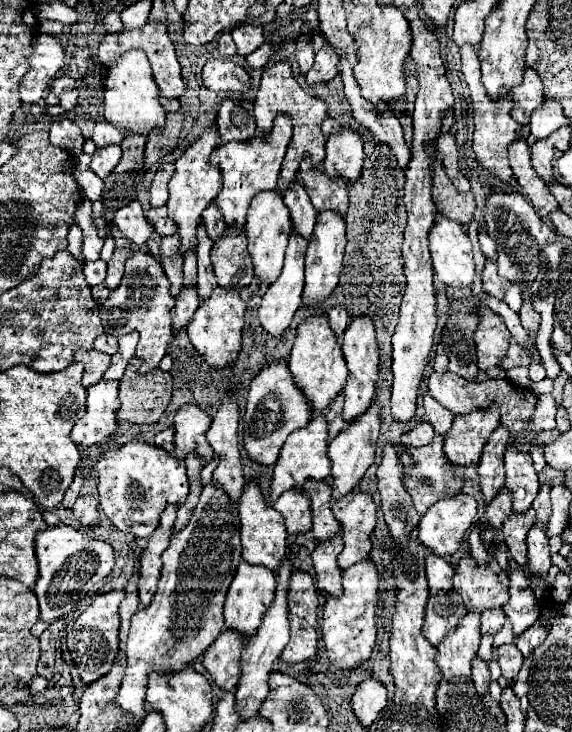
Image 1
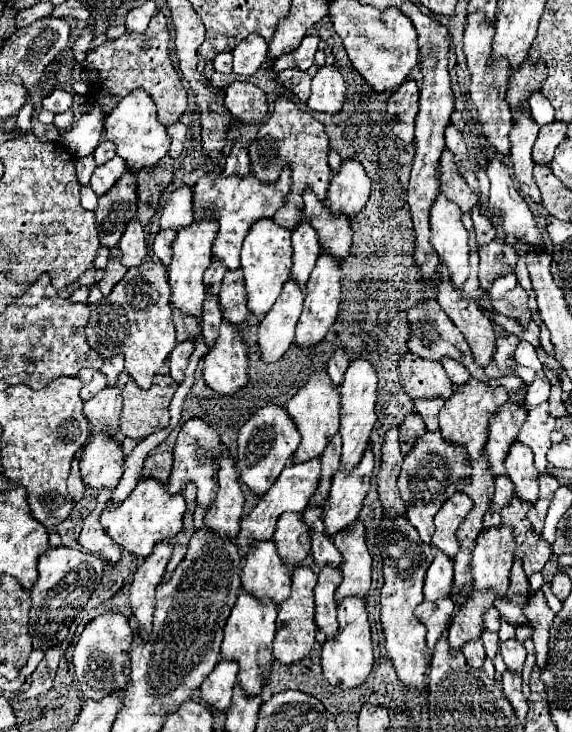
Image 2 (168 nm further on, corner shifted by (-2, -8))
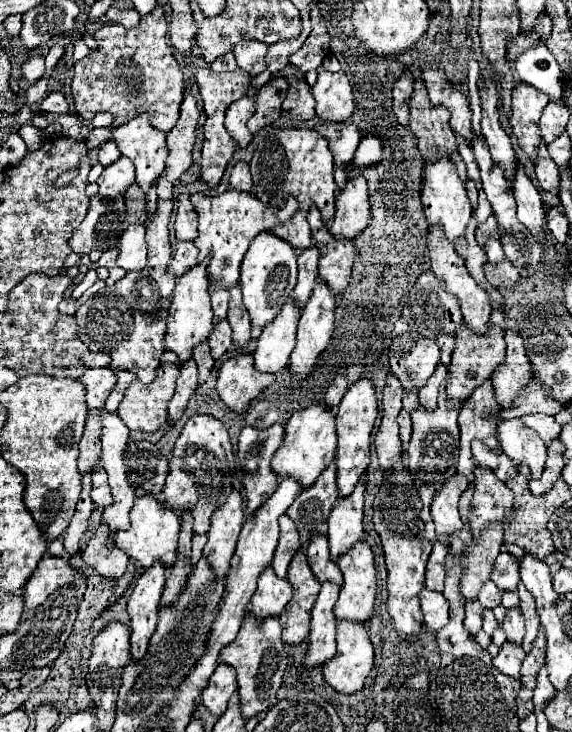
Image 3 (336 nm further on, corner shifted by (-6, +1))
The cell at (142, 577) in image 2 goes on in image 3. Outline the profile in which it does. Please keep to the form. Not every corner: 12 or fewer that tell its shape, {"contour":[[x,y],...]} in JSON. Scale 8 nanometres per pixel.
{"contour":[[162,564],[148,568],[128,600],[130,656],[138,662],[158,622],[166,584]]}

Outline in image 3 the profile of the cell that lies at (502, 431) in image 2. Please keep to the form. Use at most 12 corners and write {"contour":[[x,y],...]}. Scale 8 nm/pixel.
{"contour":[[504,332],[506,358],[494,370],[498,404],[510,408],[532,382],[522,338]]}

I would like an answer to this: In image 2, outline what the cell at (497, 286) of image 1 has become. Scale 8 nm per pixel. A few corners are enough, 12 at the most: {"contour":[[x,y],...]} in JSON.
{"contour":[[492,241],[480,247],[480,287],[488,293],[512,273],[516,251]]}

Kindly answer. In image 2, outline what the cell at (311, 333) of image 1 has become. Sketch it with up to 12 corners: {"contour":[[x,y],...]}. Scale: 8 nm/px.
{"contour":[[326,369],[286,405],[302,441],[296,461],[318,457],[340,427],[340,387]]}

